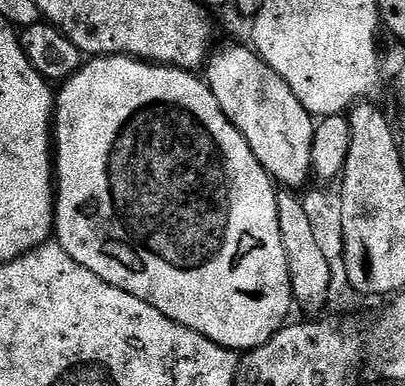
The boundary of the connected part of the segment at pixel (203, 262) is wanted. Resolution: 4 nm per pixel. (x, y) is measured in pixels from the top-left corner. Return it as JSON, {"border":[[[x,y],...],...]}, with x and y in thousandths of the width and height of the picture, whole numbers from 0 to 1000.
{"border":[[[249,142],[227,148],[193,176],[170,205],[156,207],[138,246],[133,290],[133,492],[138,497],[138,554],[133,560],[136,627],[193,687],[222,697],[252,728],[336,764],[368,785],[390,811],[420,821],[499,873],[528,883],[585,915],[627,907],[657,891],[714,834],[726,772],[716,697],[709,692],[706,637],[689,591],[686,484],[662,440],[627,407],[607,355],[548,293],[528,241],[501,202],[440,174],[388,168],[321,142]]]}

